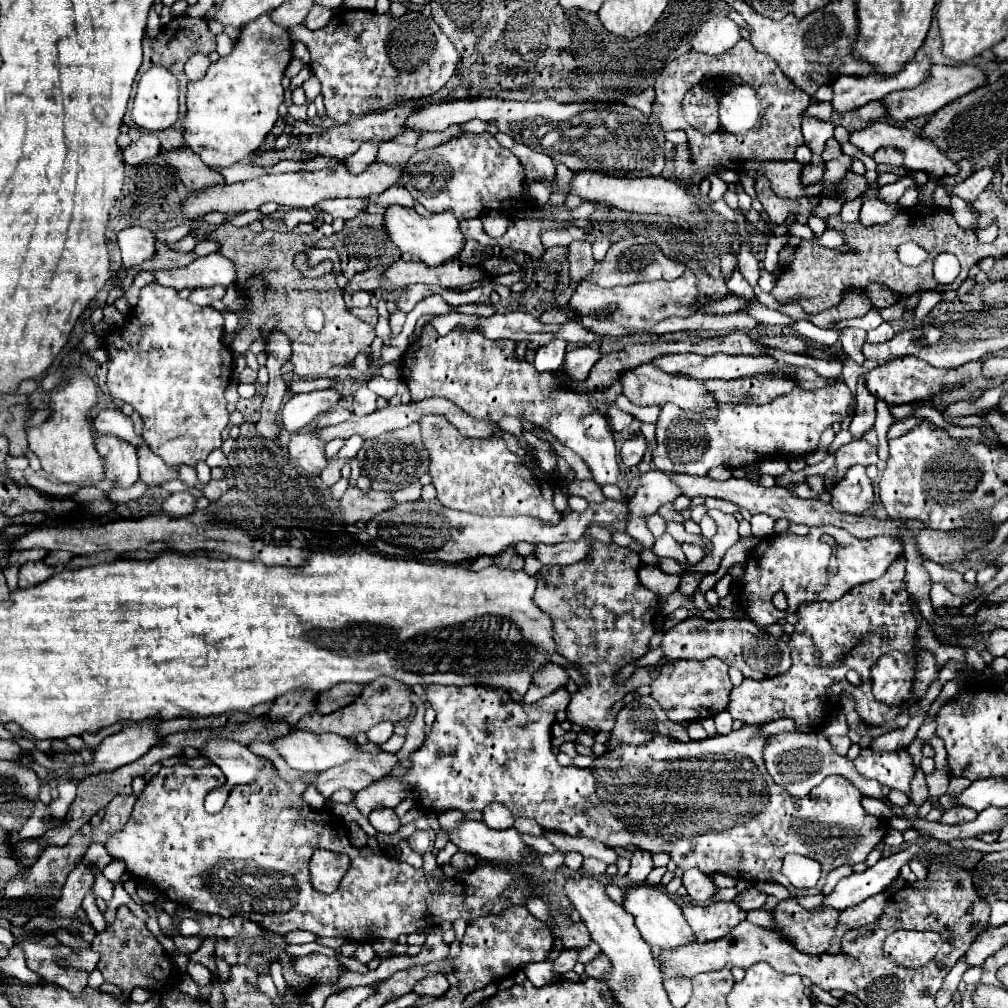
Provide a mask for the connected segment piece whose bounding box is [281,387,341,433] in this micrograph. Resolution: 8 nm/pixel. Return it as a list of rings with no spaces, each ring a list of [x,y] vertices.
[[[339,389],[311,391],[307,395],[293,395],[281,409],[281,427],[289,433],[305,429],[319,413],[329,411],[341,397]]]

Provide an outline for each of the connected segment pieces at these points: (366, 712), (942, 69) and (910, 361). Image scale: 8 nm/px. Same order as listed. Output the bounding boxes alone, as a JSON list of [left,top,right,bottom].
[[297,677,413,739],[883,65,987,121],[865,357,991,407]]

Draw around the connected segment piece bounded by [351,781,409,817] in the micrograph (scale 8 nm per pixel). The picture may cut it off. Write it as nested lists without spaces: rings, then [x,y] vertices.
[[[381,781],[381,783],[373,783],[367,789],[359,791],[353,797],[351,805],[355,805],[361,811],[361,815],[367,817],[377,807],[395,807],[407,795],[409,795],[409,789],[403,783],[399,783],[399,781]]]

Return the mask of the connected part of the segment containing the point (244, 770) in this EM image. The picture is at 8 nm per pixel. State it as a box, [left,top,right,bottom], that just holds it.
[201,739,267,787]

